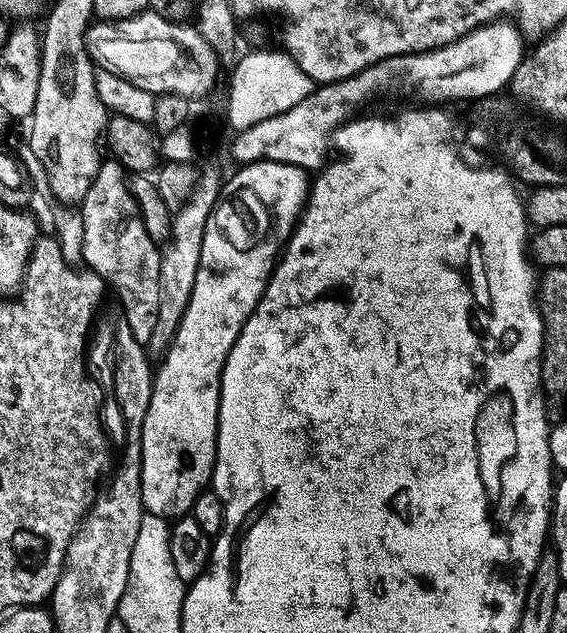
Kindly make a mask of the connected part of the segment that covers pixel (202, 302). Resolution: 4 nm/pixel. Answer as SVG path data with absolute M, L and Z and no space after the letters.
M256 161L235 169L237 172L232 177L223 181L220 189L220 197L206 222L206 234L202 234L202 254L198 258L198 274L194 274L194 292L190 294L190 300L182 318L178 322L178 328L168 347L163 349L164 361L155 365L152 376L152 393L150 394L149 409L146 411L145 421L142 423L141 458L142 458L142 502L145 512L165 518L179 518L191 513L195 506L195 500L200 493L209 487L216 461L216 435L218 434L218 414L220 413L220 379L224 373L224 367L228 361L230 350L242 330L242 326L250 318L250 314L258 306L262 294L266 290L269 280L272 278L272 269L276 267L276 261L281 255L282 249L288 243L292 229L304 209L304 202L310 187L310 176L307 171L294 165L284 165L280 162Z

